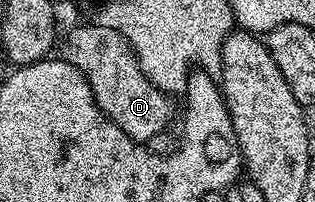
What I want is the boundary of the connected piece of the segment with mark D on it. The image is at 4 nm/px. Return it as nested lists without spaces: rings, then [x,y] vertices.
[[[90,24],[77,26],[65,38],[64,61],[70,62],[91,84],[93,99],[108,118],[127,136],[145,144],[155,133],[170,129],[169,121],[173,118],[174,99],[165,94],[139,68],[133,49],[119,32],[106,26]]]

